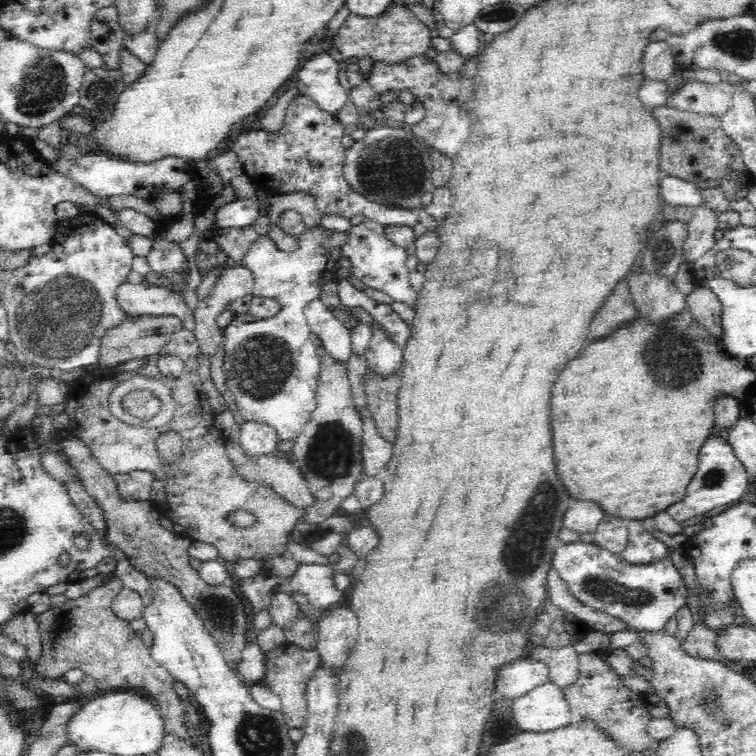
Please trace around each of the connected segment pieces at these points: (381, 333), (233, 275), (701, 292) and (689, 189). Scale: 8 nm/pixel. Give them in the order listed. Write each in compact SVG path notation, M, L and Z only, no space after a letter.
M367 320L371 330L370 340L366 347L365 357L368 368L386 376L400 369L403 360L404 346L398 345L384 326L374 320Z
M242 265L225 267L208 296L199 300L193 314L193 321L196 323L193 331L206 360L212 360L222 344L223 328L216 322L218 315L228 308L230 302L250 294L254 281L252 271Z
M695 282L690 294L685 296L687 309L691 312L694 320L697 320L708 332L721 338L721 315L722 303L718 300L718 295L714 294L712 288L706 283Z
M670 175L662 176L660 180L660 196L668 205L689 206L694 208L698 204L705 204L700 187L683 178Z

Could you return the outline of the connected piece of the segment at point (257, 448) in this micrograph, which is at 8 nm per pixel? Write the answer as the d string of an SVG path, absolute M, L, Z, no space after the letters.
M254 420L240 424L240 432L235 437L249 456L274 453L279 442L278 432L274 426Z

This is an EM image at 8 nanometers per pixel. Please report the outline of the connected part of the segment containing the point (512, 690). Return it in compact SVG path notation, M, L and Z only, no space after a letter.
M532 657L516 659L504 664L496 676L496 694L516 700L549 681L549 668Z

